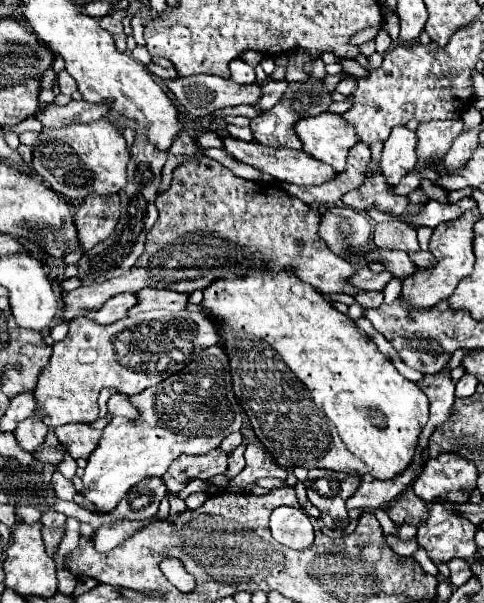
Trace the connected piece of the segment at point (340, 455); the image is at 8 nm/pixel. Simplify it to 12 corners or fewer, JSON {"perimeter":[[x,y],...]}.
{"perimeter":[[295,269],[203,291],[281,467],[397,477],[429,401]]}

